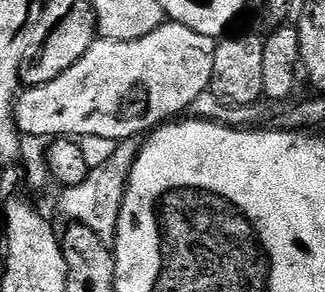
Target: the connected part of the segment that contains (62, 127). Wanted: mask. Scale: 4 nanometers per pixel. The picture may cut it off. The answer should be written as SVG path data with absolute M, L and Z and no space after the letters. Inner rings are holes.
M166 20L151 35L143 35L137 41L107 41L104 39L94 40L93 45L77 60L71 68L63 71L59 79L51 79L51 83L43 83L26 88L17 98L17 127L26 138L29 137L49 137L56 138L77 138L82 139L87 136L98 136L104 139L113 139L117 142L124 142L130 139L140 138L140 133L152 131L162 123L184 114L198 96L211 89L213 83L213 68L215 67L215 51L217 41L207 35L199 35L199 31L191 31L191 27L183 27L177 21Z

